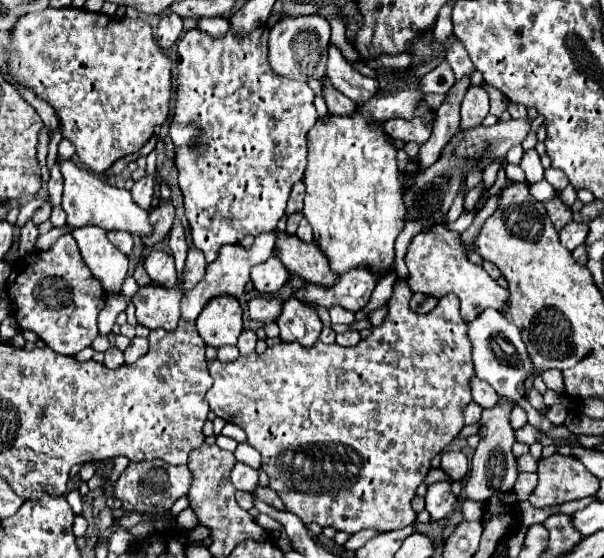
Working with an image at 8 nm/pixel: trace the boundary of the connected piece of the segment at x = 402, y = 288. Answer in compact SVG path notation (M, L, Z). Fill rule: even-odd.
M398 281L394 285L394 293L388 301L388 315L380 327L372 329L372 335L368 339L362 339L354 347L342 347L338 343L326 345L326 343L316 343L314 347L300 347L300 343L276 343L268 347L262 355L240 355L232 363L220 363L218 359L212 361L210 375L214 379L210 391L206 393L206 401L210 409L226 419L228 423L234 423L242 427L248 435L248 443L262 453L262 469L270 477L270 487L276 489L280 499L284 501L286 511L294 513L300 517L302 523L318 523L318 525L330 525L338 531L346 533L358 533L362 529L380 529L380 531L392 531L392 529L402 529L410 525L416 519L416 513L410 507L412 497L416 495L416 487L424 481L432 457L436 457L450 441L458 435L458 431L464 427L464 417L462 417L462 407L472 401L470 397L470 387L468 381L474 375L472 367L472 357L470 357L470 343L466 335L466 321L460 315L460 301L456 295L446 295L438 301L436 309L420 315L410 311L410 287L406 281Z

